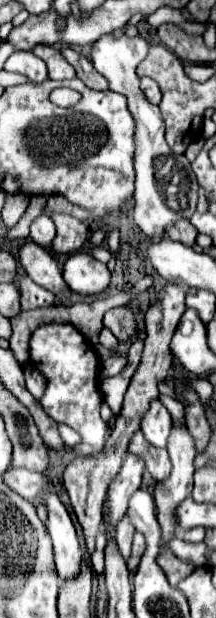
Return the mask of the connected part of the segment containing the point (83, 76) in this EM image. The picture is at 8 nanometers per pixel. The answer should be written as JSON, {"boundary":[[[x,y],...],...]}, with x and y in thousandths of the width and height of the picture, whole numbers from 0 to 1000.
{"boundary":[[[278,74],[278,84],[296,87],[296,94],[352,110],[352,123],[426,146],[491,146],[500,142],[500,133],[481,129],[481,123],[463,123],[435,110],[426,110],[426,100],[398,97],[380,87],[361,87],[343,78],[324,74]]]}

